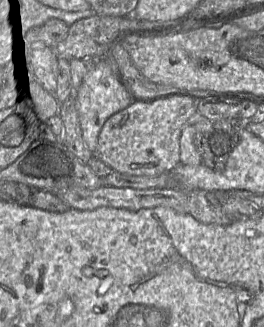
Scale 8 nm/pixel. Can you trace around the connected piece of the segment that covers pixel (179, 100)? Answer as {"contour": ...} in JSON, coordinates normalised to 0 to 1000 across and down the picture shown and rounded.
{"contour":[[[655,294],[580,315],[500,312],[394,376],[356,480],[428,523],[492,535],[598,538],[682,498],[682,416],[712,364],[750,339],[750,306]]]}

